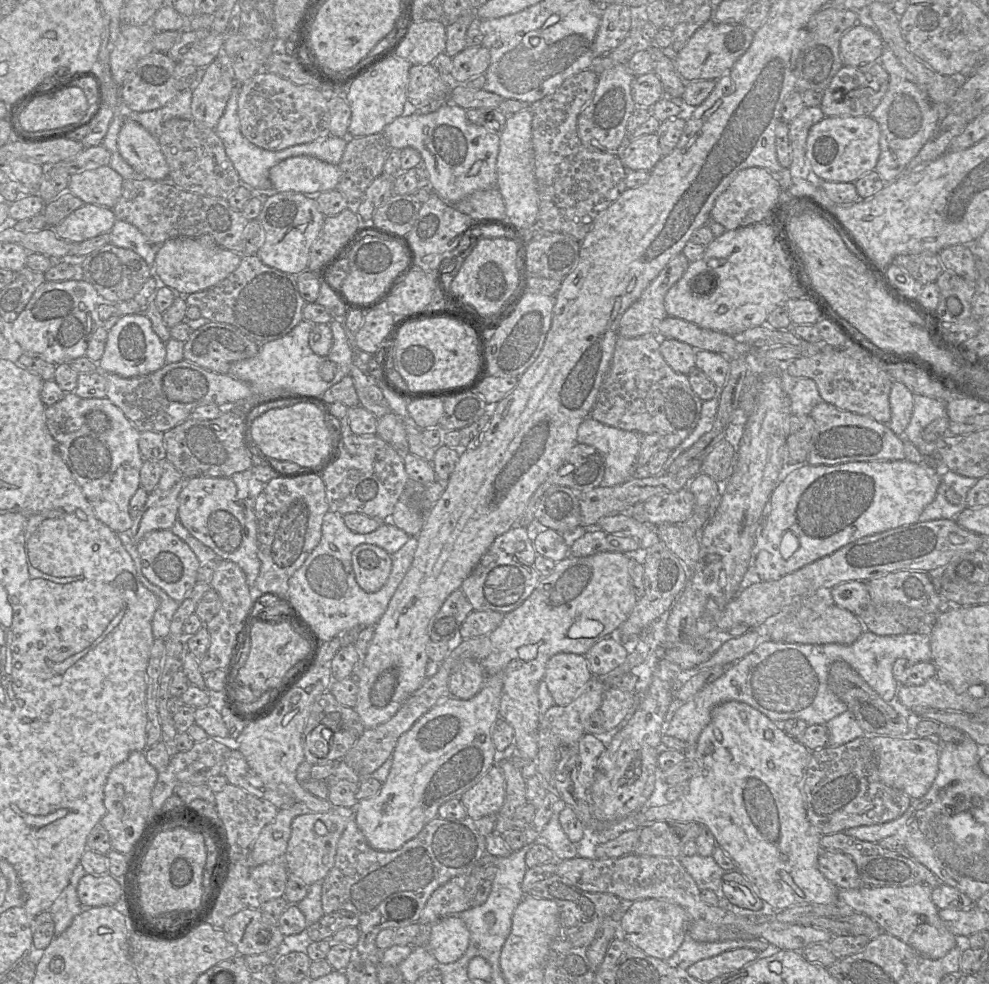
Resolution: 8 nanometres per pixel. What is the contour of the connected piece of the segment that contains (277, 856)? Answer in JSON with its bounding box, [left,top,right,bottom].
[248,802,311,867]

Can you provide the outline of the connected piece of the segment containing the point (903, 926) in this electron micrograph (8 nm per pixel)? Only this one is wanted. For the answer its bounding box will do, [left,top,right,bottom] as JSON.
[838,884,967,960]

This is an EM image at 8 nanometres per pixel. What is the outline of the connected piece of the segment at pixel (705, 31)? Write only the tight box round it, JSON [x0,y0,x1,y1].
[672,18,754,82]

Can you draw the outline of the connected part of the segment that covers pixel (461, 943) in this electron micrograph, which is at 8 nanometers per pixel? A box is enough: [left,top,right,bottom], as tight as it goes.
[429,915,470,964]

